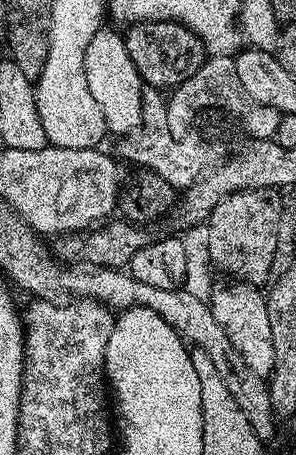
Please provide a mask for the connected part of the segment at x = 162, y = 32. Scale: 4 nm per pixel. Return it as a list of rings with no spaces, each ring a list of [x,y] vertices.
[[[150,21],[134,23],[124,32],[127,53],[135,61],[135,69],[141,75],[142,84],[172,89],[187,81],[206,61],[203,41],[183,24],[176,21]]]

